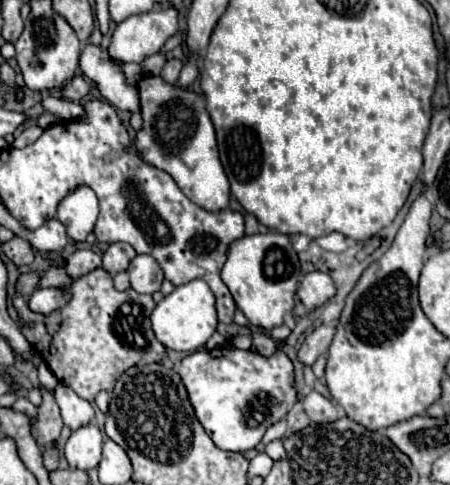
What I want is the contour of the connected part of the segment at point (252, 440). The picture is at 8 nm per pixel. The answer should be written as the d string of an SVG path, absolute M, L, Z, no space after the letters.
M230 344L216 348L216 350L198 350L190 356L186 356L180 362L178 374L182 378L182 384L186 386L190 404L194 408L196 418L200 420L206 434L212 438L212 442L220 450L232 450L232 452L246 452L250 448L256 448L266 432L268 426L278 422L290 408L296 404L296 390L292 386L292 362L284 352L276 352L272 356L262 356L252 350L238 350Z

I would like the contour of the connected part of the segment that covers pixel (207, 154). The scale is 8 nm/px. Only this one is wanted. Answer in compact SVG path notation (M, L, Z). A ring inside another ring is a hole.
M144 76L138 84L144 126L136 134L136 152L140 158L164 172L168 172L182 192L194 200L194 204L208 212L220 212L230 202L230 182L218 158L216 134L204 98L192 90L166 84L158 76Z

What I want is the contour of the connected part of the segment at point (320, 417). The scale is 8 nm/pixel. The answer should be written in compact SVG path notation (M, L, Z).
M310 392L310 394L302 400L302 404L304 404L304 412L308 414L308 418L310 418L312 422L316 422L316 424L334 422L334 420L338 418L336 406L334 406L330 400L326 400L322 394L318 394L318 392Z

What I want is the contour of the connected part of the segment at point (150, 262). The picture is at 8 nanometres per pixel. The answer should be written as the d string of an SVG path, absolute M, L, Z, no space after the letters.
M138 254L128 266L130 282L136 292L154 294L164 282L164 272L150 254Z

